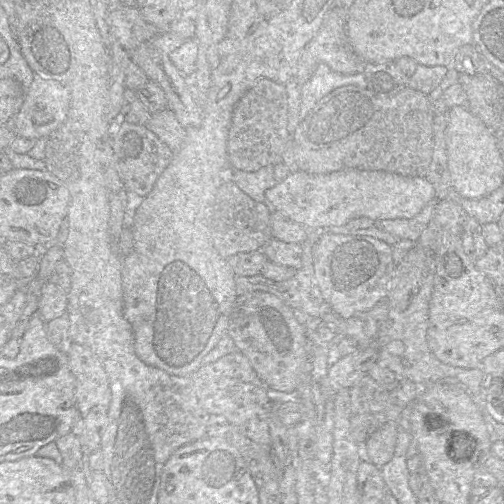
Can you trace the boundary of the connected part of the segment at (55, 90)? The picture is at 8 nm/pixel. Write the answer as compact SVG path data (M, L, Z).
M34 73L33 80L25 91L23 104L12 119L15 135L27 139L48 138L65 121L69 105L70 93L63 84Z

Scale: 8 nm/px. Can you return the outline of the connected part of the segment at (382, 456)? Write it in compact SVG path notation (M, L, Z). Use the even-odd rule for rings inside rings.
M397 422L385 423L367 439L364 445L360 445L360 462L369 460L380 468L388 463L394 455L397 435Z

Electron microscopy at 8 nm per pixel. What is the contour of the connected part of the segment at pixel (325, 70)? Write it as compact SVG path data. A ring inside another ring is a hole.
M319 64L309 80L301 86L299 120L305 118L324 96L337 88L348 85L367 88L367 81L361 72L346 75L332 71L326 64Z

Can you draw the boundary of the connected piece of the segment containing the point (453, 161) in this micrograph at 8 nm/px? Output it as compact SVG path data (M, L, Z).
M465 106L450 107L447 112L446 150L451 187L463 198L487 196L503 184L503 165L493 132Z

